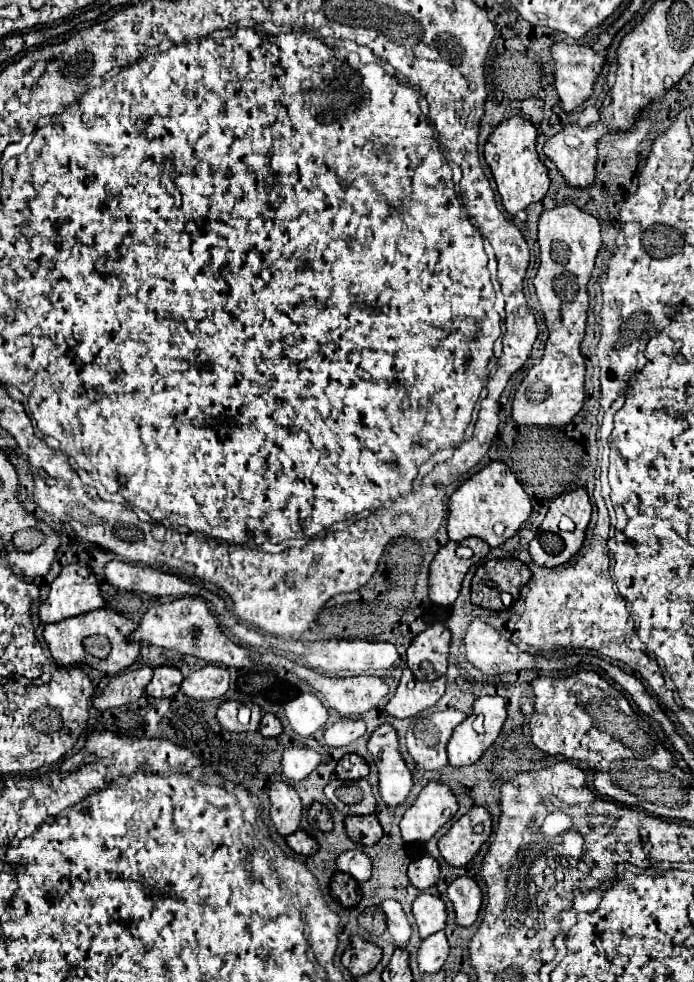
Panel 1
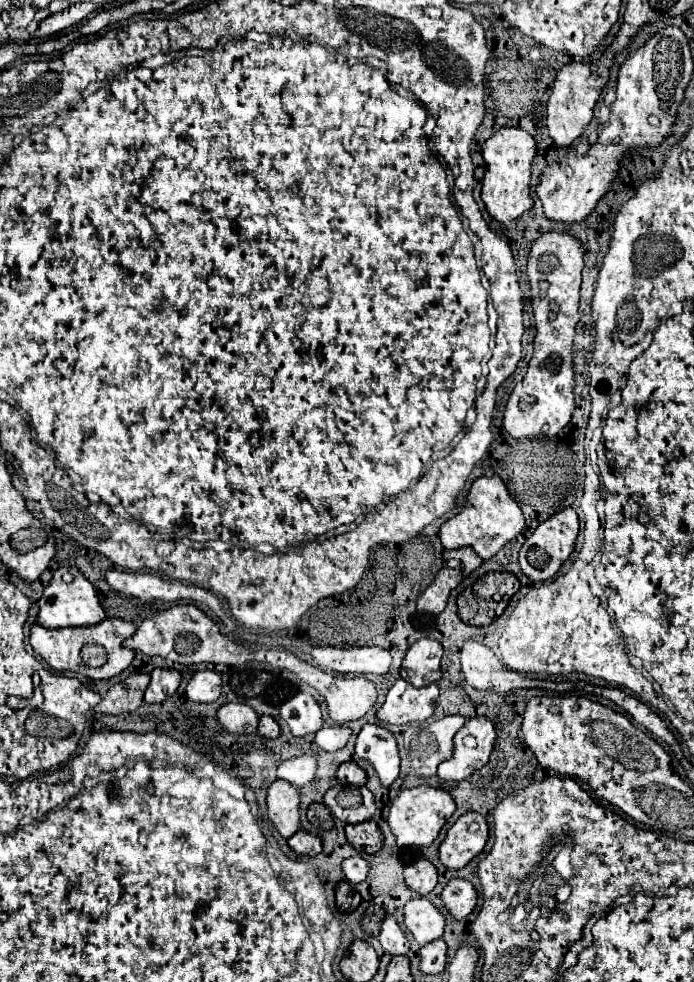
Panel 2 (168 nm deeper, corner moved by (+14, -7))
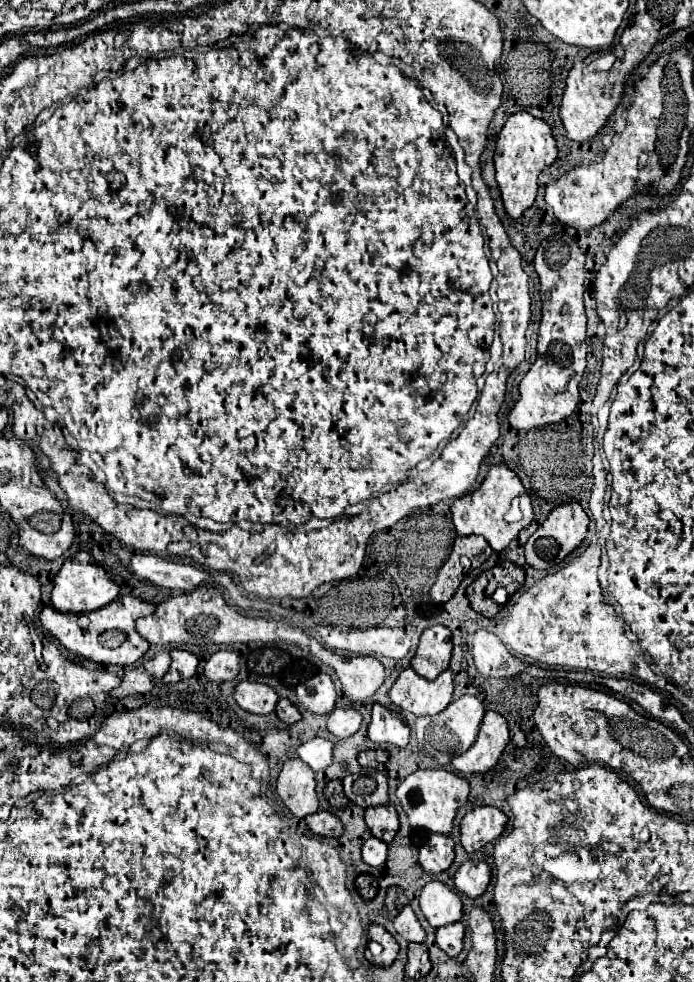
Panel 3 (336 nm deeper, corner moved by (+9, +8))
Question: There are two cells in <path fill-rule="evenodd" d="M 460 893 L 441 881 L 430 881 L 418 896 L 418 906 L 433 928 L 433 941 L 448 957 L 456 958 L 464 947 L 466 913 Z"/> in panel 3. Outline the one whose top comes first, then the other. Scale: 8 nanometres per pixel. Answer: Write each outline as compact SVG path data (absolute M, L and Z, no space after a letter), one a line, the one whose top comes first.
M430 881L420 892L417 904L428 924L437 930L438 927L465 921L466 913L460 896L453 886Z
M465 921L451 923L433 930L433 941L448 957L456 958L463 951L466 931Z

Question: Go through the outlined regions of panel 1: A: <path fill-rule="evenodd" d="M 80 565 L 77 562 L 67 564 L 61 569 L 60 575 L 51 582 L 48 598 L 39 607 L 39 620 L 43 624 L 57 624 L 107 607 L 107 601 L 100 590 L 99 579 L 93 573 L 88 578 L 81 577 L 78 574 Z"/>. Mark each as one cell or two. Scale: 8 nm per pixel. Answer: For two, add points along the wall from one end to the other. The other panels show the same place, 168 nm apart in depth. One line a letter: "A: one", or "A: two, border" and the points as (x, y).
A: one

